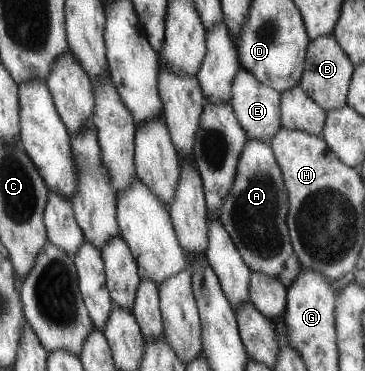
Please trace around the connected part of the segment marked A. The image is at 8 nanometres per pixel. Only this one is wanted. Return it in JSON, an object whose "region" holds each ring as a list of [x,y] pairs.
{"region":[[[246,138],[244,146],[239,152],[234,172],[231,187],[220,201],[218,220],[227,230],[245,265],[255,273],[277,278],[283,284],[283,287],[287,289],[298,274],[299,262],[294,256],[287,235],[288,193],[280,167],[275,161],[269,144],[258,139]]]}

